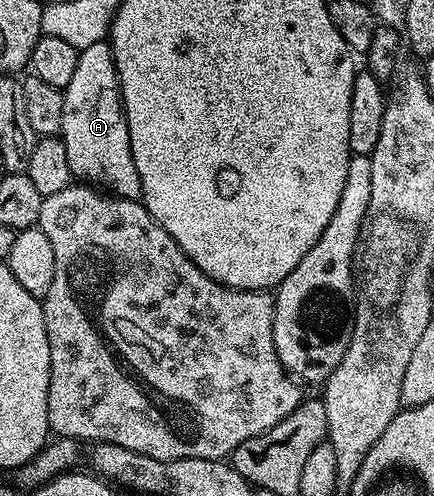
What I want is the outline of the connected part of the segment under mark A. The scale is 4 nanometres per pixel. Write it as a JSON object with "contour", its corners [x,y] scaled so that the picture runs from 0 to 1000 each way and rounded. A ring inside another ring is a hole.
{"contour":[[[247,81],[207,87],[207,95],[184,101],[180,137],[143,185],[143,256],[134,274],[152,296],[168,359],[260,397],[323,405],[327,361],[318,361],[309,337],[286,202],[276,198],[276,161],[258,117],[258,93]]]}

